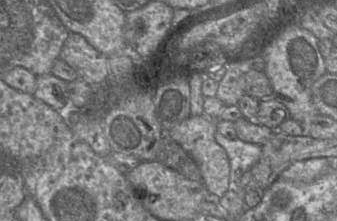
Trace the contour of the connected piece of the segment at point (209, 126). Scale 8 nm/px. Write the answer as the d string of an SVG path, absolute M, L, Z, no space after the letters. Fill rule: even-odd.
M205 114L200 116L190 116L180 124L166 131L170 137L177 142L197 163L203 183L210 194L217 197L223 196L233 185L230 182L229 159L225 149L215 140L215 121Z

